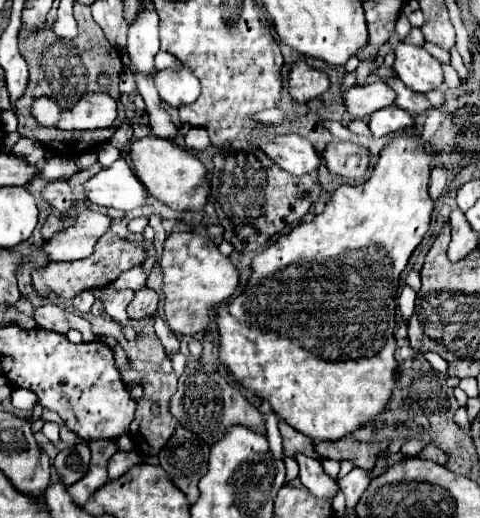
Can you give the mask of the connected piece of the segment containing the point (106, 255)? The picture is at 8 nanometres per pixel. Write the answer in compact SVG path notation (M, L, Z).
M107 232L107 236L103 236L103 240L99 240L95 252L89 258L71 260L71 262L49 262L47 266L33 270L31 276L33 276L35 288L41 296L47 296L49 292L55 292L63 298L73 298L87 288L91 290L91 288L103 288L103 286L111 284L123 272L127 272L135 266L143 266L145 260L147 260L147 252L143 250L143 246L135 244L133 240L121 238L115 232Z

